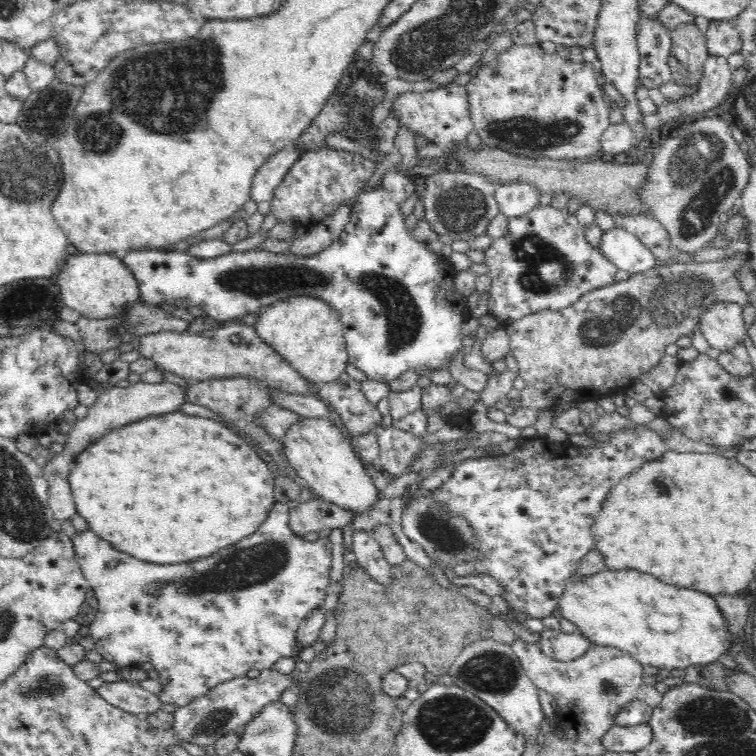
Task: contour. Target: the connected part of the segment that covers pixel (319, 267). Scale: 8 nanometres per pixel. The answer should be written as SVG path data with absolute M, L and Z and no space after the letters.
M394 168L389 169L382 177L382 184L373 187L370 192L364 191L358 196L356 204L352 207L350 222L345 226L345 230L336 242L326 247L321 253L308 257L292 257L287 252L256 252L254 250L248 251L230 251L222 256L216 258L194 258L185 251L180 250L153 250L153 249L140 249L126 252L123 256L123 263L135 276L136 281L140 287L141 298L148 304L170 304L170 306L184 307L198 306L202 309L203 316L218 321L233 322L242 316L258 312L270 304L286 300L288 297L293 296L311 296L314 298L322 299L327 302L332 308L335 308L340 315L340 320L343 326L343 337L345 338L346 352L349 356L349 364L356 366L362 374L366 374L370 380L378 380L378 382L390 383L396 380L401 374L409 370L416 370L422 375L430 375L434 370L444 370L450 363L450 356L462 353L462 337L461 325L468 318L466 313L467 299L454 289L454 272L452 272L452 265L448 263L446 258L430 251L426 247L426 242L420 242L415 239L411 232L406 228L405 218L401 210L401 205L412 196L415 192L413 182L402 172L398 173Z

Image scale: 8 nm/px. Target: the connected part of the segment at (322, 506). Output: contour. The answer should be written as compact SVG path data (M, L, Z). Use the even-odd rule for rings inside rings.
M312 498L289 510L288 524L290 530L298 536L308 532L318 532L323 528L342 529L355 517L352 509L340 508L337 504Z

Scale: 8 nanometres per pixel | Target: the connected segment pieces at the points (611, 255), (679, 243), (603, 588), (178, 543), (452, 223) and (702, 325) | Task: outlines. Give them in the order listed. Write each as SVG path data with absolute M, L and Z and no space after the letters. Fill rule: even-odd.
M622 227L608 229L597 248L618 270L627 271L630 275L656 267L657 258L653 252L637 236Z
M704 117L692 123L688 132L670 136L660 150L654 154L646 172L646 182L635 192L638 202L662 225L668 233L669 247L678 255L694 254L702 250L718 235L721 220L731 212L735 201L741 198L742 191L750 180L750 156L742 152L733 138L730 121L720 117Z
M604 569L591 575L574 574L568 577L556 614L559 618L570 620L578 629L577 633L588 638L592 646L622 650L642 667L650 665L657 669L685 670L688 666L710 665L719 661L730 646L724 617L714 600L714 597L696 590L664 584L650 574L642 574L640 570Z
M181 411L169 414L160 414L144 418L138 422L132 422L128 426L122 426L118 430L111 430L100 438L94 446L86 448L76 462L76 468L70 472L70 486L74 495L75 507L78 513L88 521L89 528L98 536L106 539L110 544L134 558L148 562L168 562L168 564L180 564L188 560L198 560L202 556L210 556L234 542L240 542L254 534L268 518L276 499L274 496L275 478L274 472L268 468L267 462L258 455L255 448L240 434L226 426L226 424L200 418L200 416L188 416Z
M440 170L426 178L426 189L422 192L426 222L447 242L467 241L485 234L492 218L500 212L495 195L496 185L482 174Z
M737 302L710 303L697 320L698 330L706 337L712 348L720 351L730 350L737 342L743 342L746 336L742 307Z

